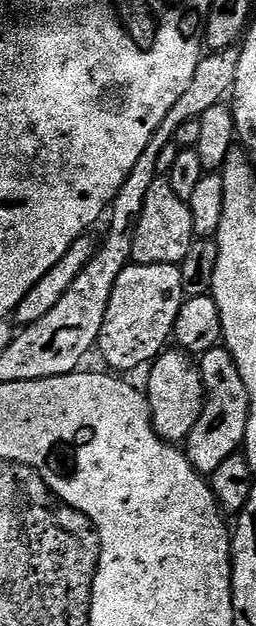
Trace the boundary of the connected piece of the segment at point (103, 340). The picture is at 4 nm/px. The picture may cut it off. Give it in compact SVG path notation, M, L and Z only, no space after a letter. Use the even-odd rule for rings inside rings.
M133 263L123 269L123 273L119 273L119 281L115 281L111 305L107 305L107 317L103 317L103 329L97 338L97 347L105 358L104 366L117 373L129 373L125 371L152 364L166 350L168 343L165 342L170 342L173 326L186 298L183 273L178 264Z

